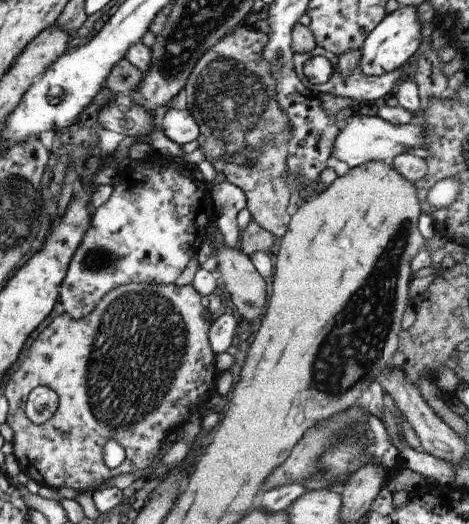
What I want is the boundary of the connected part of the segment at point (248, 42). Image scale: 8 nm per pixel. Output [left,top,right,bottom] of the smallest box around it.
[182,22,292,237]

